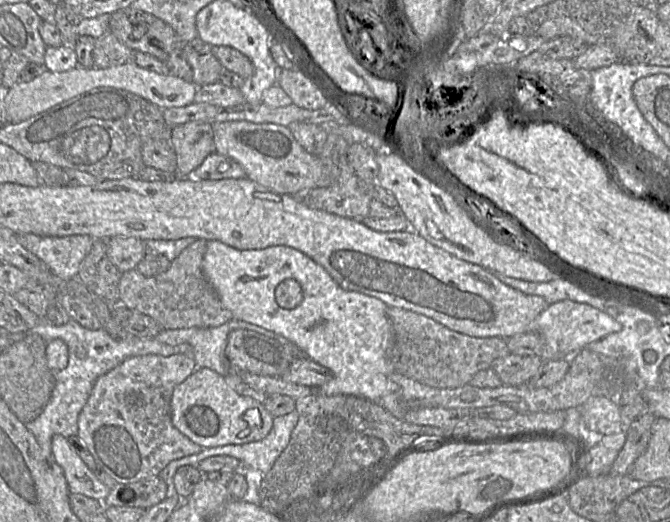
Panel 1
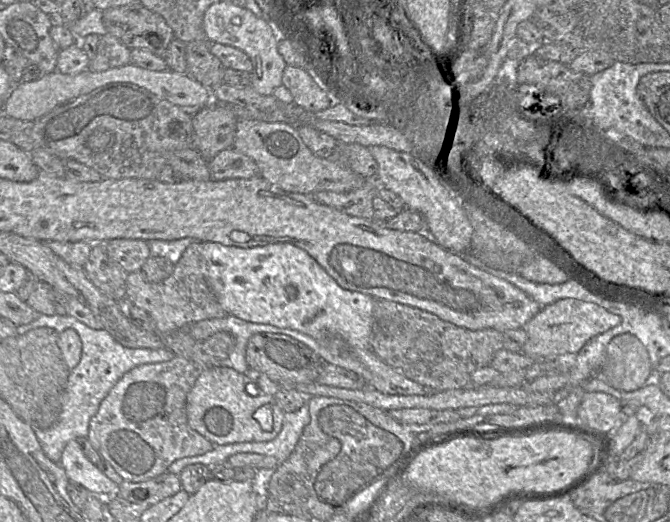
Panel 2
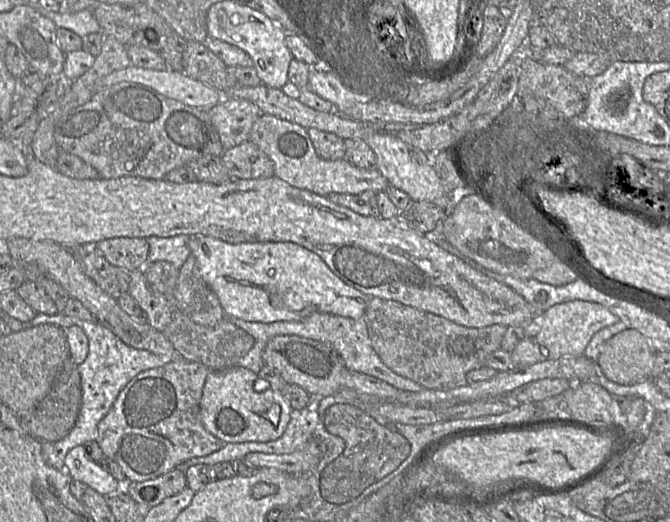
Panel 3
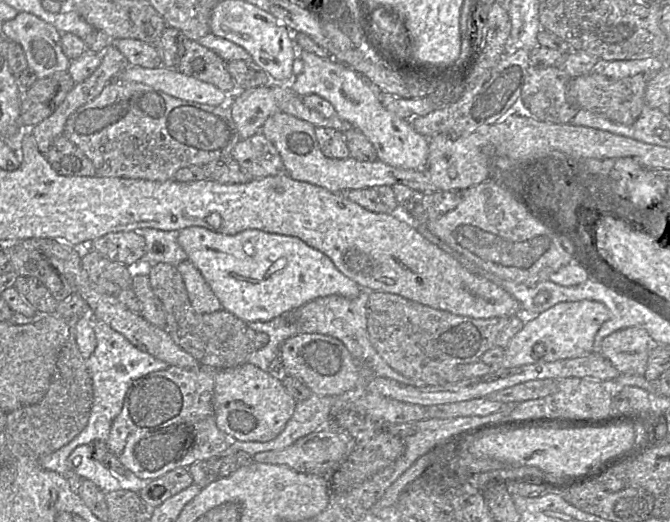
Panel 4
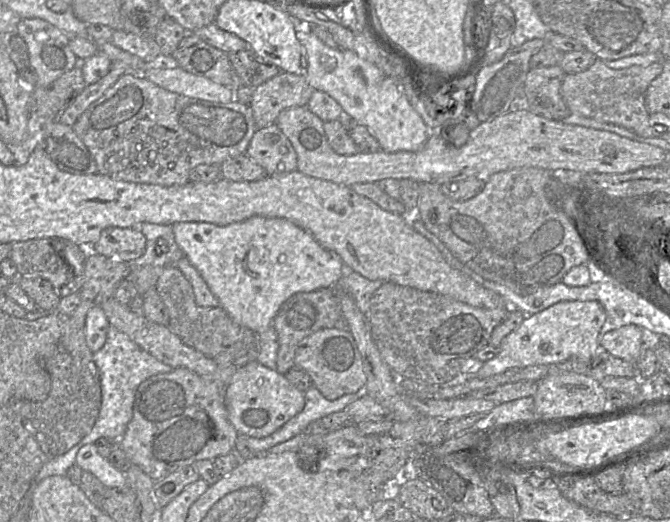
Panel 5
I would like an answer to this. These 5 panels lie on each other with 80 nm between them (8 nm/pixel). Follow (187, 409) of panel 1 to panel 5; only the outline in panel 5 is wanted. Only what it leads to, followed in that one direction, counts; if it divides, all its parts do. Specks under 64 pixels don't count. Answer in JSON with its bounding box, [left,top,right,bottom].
[225,361,305,438]

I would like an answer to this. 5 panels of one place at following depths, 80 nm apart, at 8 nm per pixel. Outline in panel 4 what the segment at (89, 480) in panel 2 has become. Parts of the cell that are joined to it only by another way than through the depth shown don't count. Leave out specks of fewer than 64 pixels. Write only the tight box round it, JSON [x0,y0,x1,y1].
[68,445,121,493]

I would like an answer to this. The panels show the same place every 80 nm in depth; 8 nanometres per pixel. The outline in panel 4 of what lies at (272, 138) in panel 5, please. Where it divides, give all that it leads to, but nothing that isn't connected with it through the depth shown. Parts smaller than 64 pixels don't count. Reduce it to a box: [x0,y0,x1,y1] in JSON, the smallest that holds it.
[231,133,284,179]

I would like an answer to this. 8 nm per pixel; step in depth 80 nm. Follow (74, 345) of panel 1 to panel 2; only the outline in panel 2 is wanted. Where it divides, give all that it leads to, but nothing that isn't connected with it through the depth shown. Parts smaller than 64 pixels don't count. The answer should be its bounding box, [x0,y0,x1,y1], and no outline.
[16,315,175,464]

